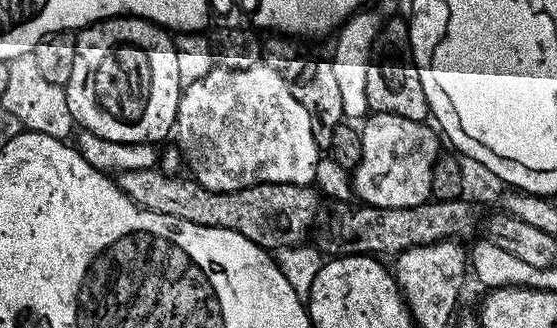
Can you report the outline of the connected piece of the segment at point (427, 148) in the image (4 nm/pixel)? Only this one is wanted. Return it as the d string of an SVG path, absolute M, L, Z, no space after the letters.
M371 113L361 123L360 133L362 151L360 164L352 171L352 190L365 205L378 209L412 208L431 197L432 168L440 157L439 135L433 125L404 120L404 116Z

